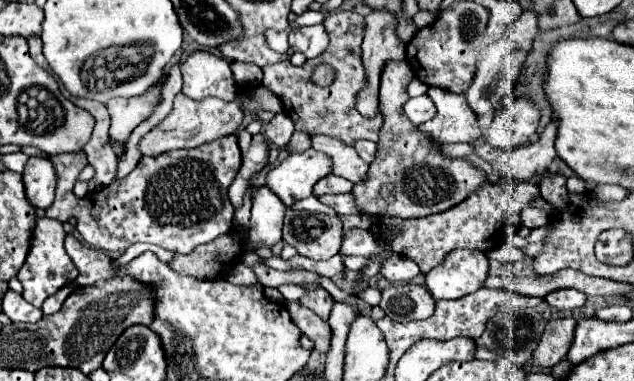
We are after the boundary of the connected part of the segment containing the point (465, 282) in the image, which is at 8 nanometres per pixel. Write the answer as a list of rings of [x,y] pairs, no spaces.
[[[452,250],[448,258],[424,276],[434,300],[456,300],[476,292],[488,276],[488,258],[480,250]]]

